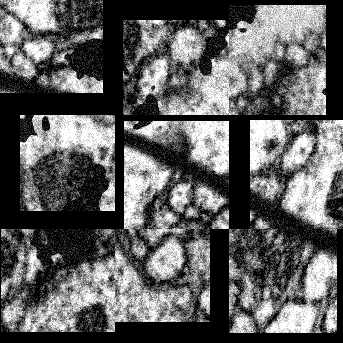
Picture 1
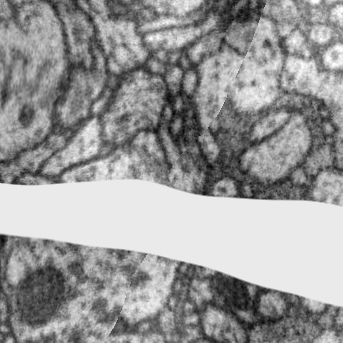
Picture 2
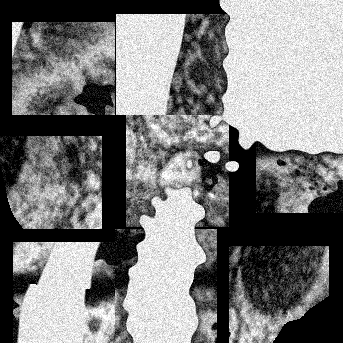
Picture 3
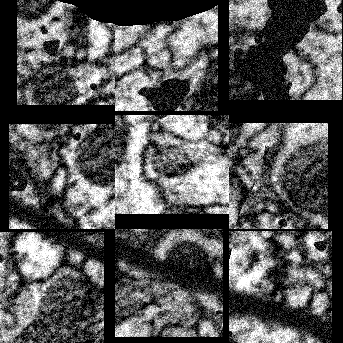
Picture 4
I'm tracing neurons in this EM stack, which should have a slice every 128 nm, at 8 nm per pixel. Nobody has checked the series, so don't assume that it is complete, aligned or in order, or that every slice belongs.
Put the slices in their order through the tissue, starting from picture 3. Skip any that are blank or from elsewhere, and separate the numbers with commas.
3, 4, 1, 2

